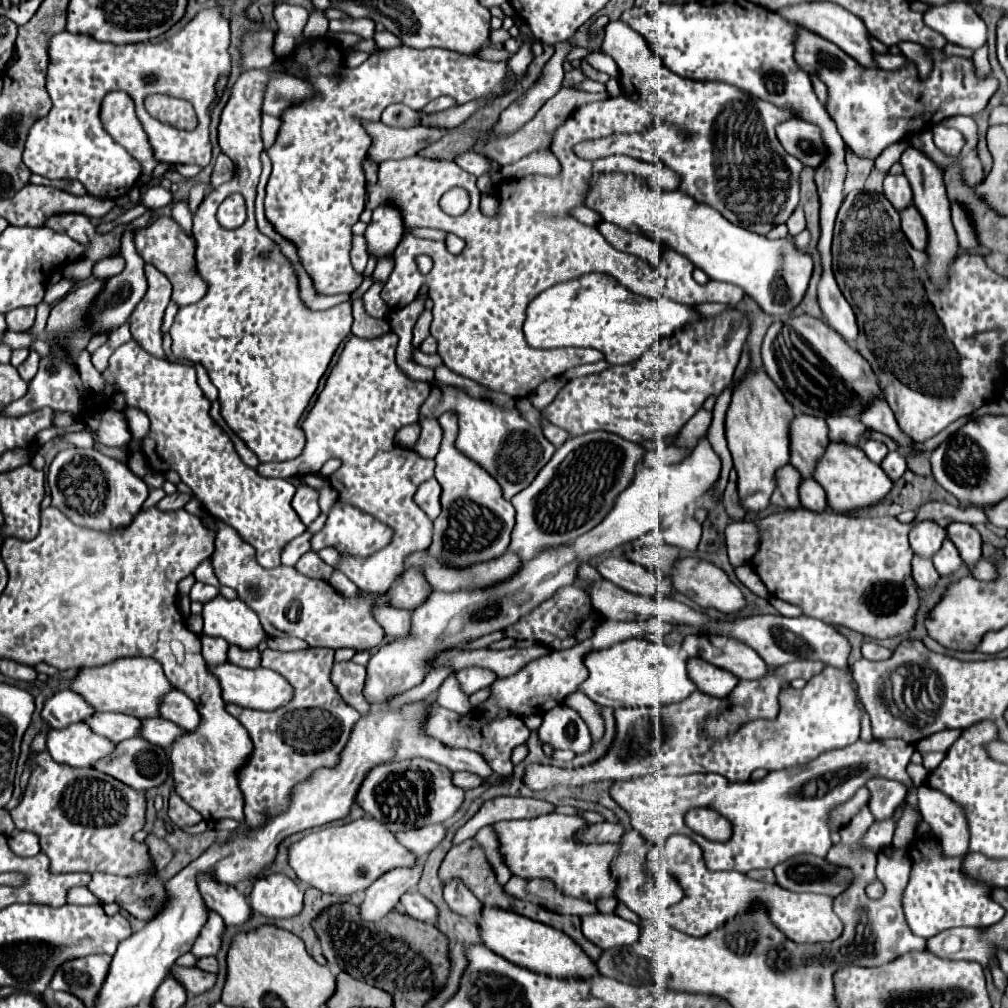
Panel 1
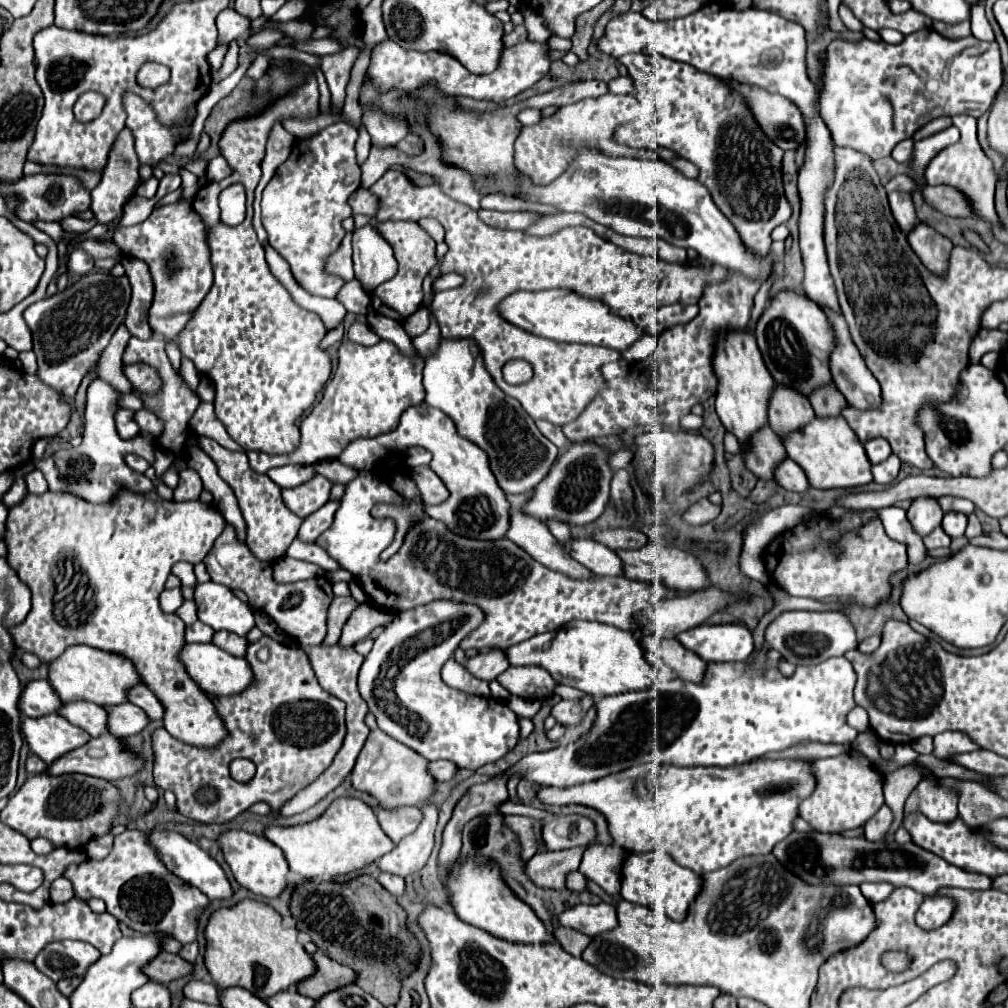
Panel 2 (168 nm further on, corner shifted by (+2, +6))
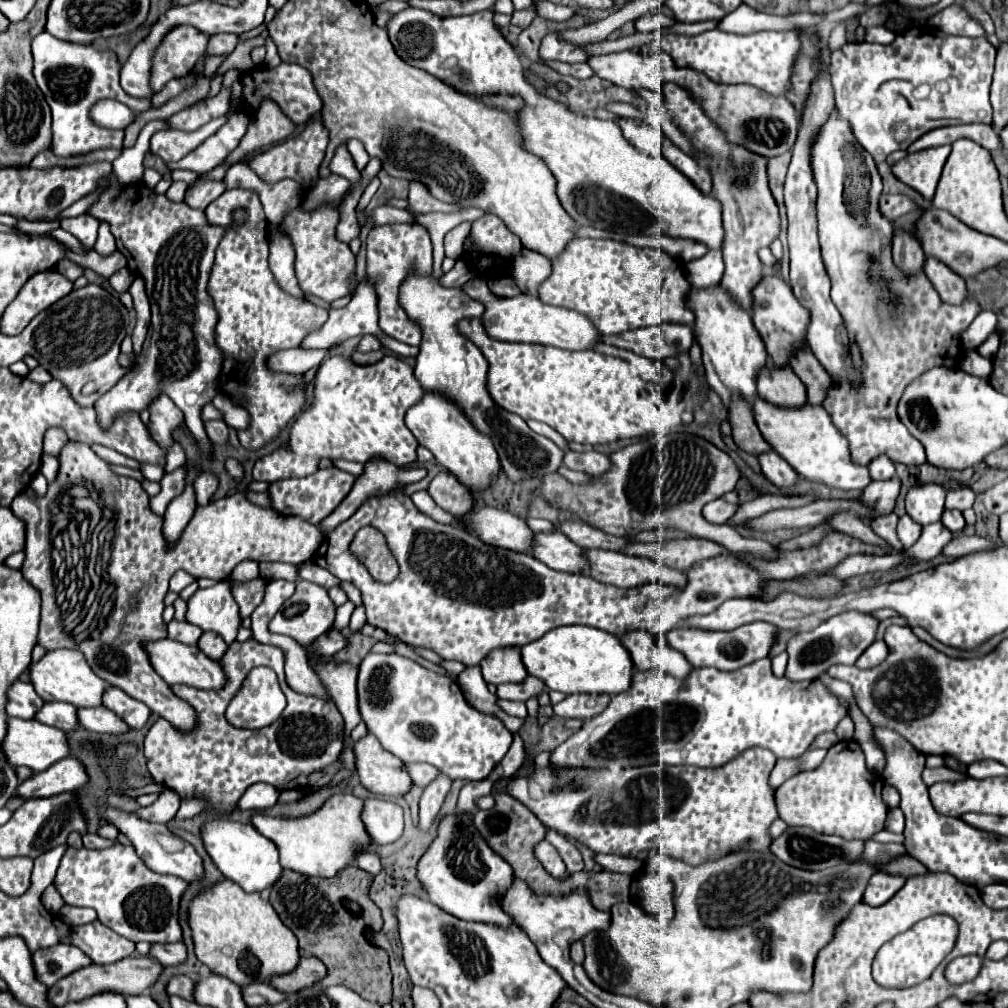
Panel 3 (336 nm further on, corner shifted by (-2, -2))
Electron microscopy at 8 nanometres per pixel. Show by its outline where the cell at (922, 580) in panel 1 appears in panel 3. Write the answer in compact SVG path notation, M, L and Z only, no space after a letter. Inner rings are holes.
M901 516L899 518L899 524L897 524L897 538L901 540L903 544L903 550L909 550L915 540L919 540L919 532L921 532L921 526L917 522L911 520L911 516Z

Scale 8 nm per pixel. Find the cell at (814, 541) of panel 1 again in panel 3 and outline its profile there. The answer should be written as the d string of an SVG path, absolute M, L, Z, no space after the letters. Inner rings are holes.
M957 488L957 490L949 490L947 492L947 500L945 500L945 508L947 510L967 510L971 508L975 502L975 492L971 488Z

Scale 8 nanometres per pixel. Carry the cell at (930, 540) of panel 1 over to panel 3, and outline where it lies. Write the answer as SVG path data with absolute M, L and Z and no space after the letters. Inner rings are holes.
M925 484L911 488L907 498L907 514L921 526L939 522L943 516L945 504L945 488L939 484Z

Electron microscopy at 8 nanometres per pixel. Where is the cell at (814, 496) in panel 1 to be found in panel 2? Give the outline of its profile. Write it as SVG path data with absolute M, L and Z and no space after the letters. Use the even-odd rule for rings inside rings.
M783 460L777 468L775 468L775 482L779 486L783 486L785 490L791 490L791 492L803 492L807 490L809 482L805 478L805 472L801 470L799 464L795 464L793 460Z

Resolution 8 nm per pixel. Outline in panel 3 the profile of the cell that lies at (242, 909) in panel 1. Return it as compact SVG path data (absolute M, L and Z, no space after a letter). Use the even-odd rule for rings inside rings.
M107 808L105 814L103 814L111 824L115 824L119 828L119 832L123 832L135 846L139 858L157 874L171 874L171 876L177 876L185 882L201 882L205 876L203 876L203 858L195 852L195 848L185 842L183 838L175 836L169 832L169 828L165 824L151 824L151 822L145 822L145 820L139 820L135 814L131 812L121 812L121 810L115 810L115 808Z

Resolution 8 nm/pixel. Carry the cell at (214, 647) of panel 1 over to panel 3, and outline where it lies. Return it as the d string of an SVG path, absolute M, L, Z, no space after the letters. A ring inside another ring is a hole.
M171 620L171 622L167 624L167 632L169 632L169 638L171 638L171 640L177 640L177 642L187 644L187 646L197 646L199 636L203 634L203 630L195 628L195 624L177 622L177 620Z

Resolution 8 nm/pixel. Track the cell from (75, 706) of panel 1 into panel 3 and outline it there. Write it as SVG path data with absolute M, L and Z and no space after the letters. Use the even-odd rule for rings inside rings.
M17 680L11 686L7 696L9 696L7 714L15 718L23 718L23 720L33 720L39 708L45 704L45 700L35 692L35 688L21 680Z

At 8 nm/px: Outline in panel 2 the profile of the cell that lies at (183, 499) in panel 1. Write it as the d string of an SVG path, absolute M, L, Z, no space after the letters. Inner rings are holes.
M191 468L181 470L181 480L179 480L179 486L175 488L175 500L177 502L181 502L181 500L197 500L201 490L203 490L201 476Z

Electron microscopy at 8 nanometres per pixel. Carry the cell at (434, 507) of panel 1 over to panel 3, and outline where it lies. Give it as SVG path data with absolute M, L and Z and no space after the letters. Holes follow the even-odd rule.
M439 470L439 474L431 480L427 492L437 506L451 514L465 514L473 506L467 490L457 482L453 474L445 470Z

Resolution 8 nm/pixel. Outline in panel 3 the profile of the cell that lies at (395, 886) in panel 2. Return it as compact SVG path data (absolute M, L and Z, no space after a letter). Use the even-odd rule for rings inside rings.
M365 850L365 852L357 854L355 864L357 864L359 868L363 868L365 872L373 874L373 876L377 876L377 874L381 872L381 862L379 862L379 856L377 856L375 852L367 852L367 850Z

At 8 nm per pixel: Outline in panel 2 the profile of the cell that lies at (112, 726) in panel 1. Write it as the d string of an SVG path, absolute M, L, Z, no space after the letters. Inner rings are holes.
M83 700L75 702L63 702L63 706L57 710L59 716L69 720L71 724L83 728L89 736L99 736L107 730L107 712L97 704L87 704Z

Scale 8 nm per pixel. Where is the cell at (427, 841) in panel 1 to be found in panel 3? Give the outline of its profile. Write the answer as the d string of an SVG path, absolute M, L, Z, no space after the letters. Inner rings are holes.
M369 798L365 800L363 822L375 844L391 844L403 834L401 806L389 800Z

